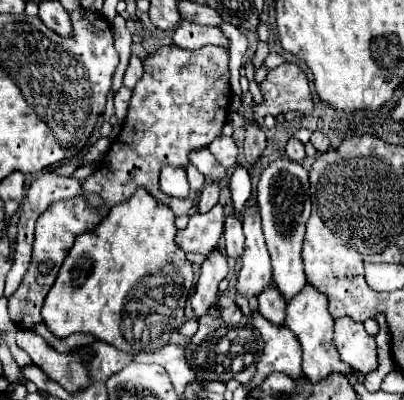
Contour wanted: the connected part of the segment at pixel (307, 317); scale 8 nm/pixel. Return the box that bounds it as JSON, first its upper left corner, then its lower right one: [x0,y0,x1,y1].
[284,283,352,383]

